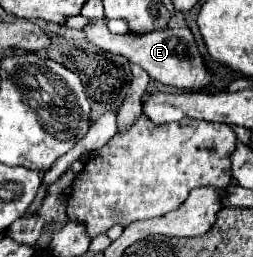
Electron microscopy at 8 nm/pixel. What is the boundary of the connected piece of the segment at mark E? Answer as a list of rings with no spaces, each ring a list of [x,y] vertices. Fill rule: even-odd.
[[[101,17],[101,19],[89,19],[89,25],[83,27],[83,33],[85,33],[87,41],[91,41],[93,45],[101,47],[107,53],[127,57],[131,63],[145,69],[151,79],[155,79],[163,85],[171,85],[179,91],[187,91],[187,89],[201,89],[211,81],[211,75],[207,73],[203,57],[195,45],[193,33],[187,27],[149,31],[143,35],[137,35],[137,33],[115,35],[107,29],[107,19]]]

